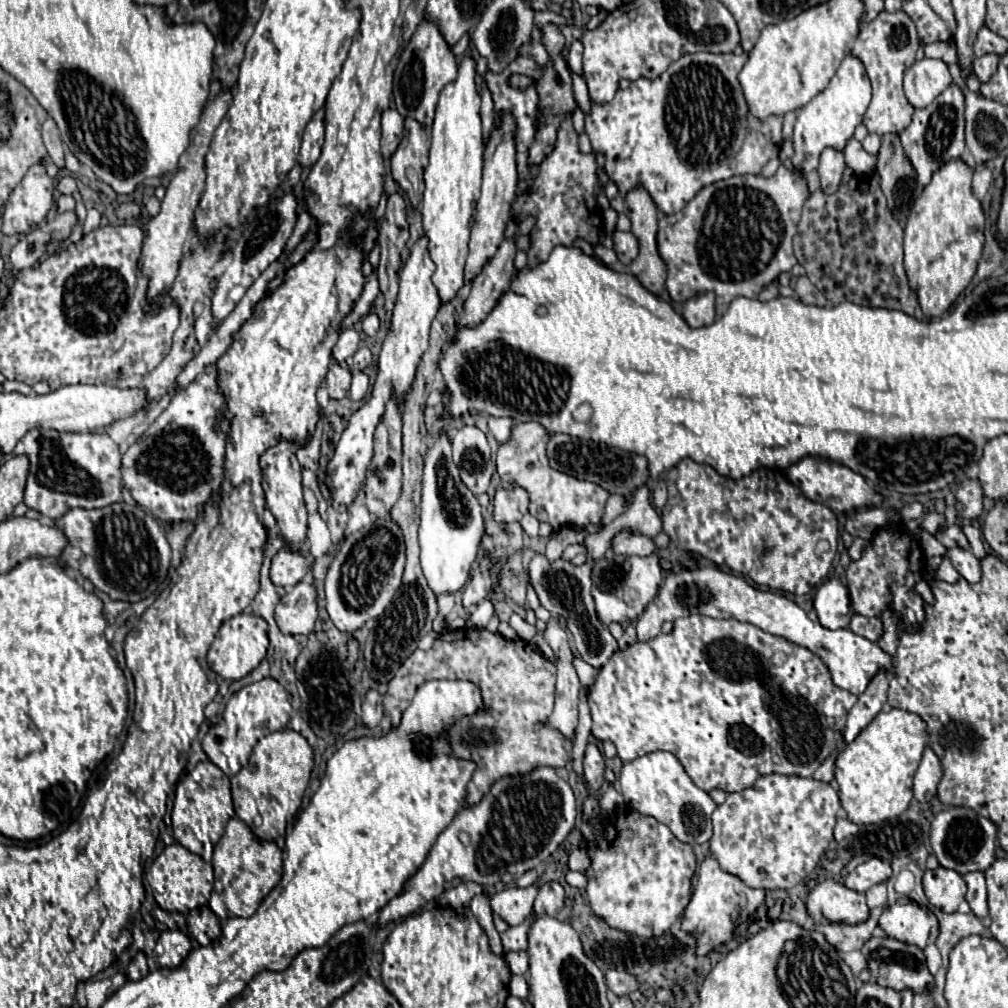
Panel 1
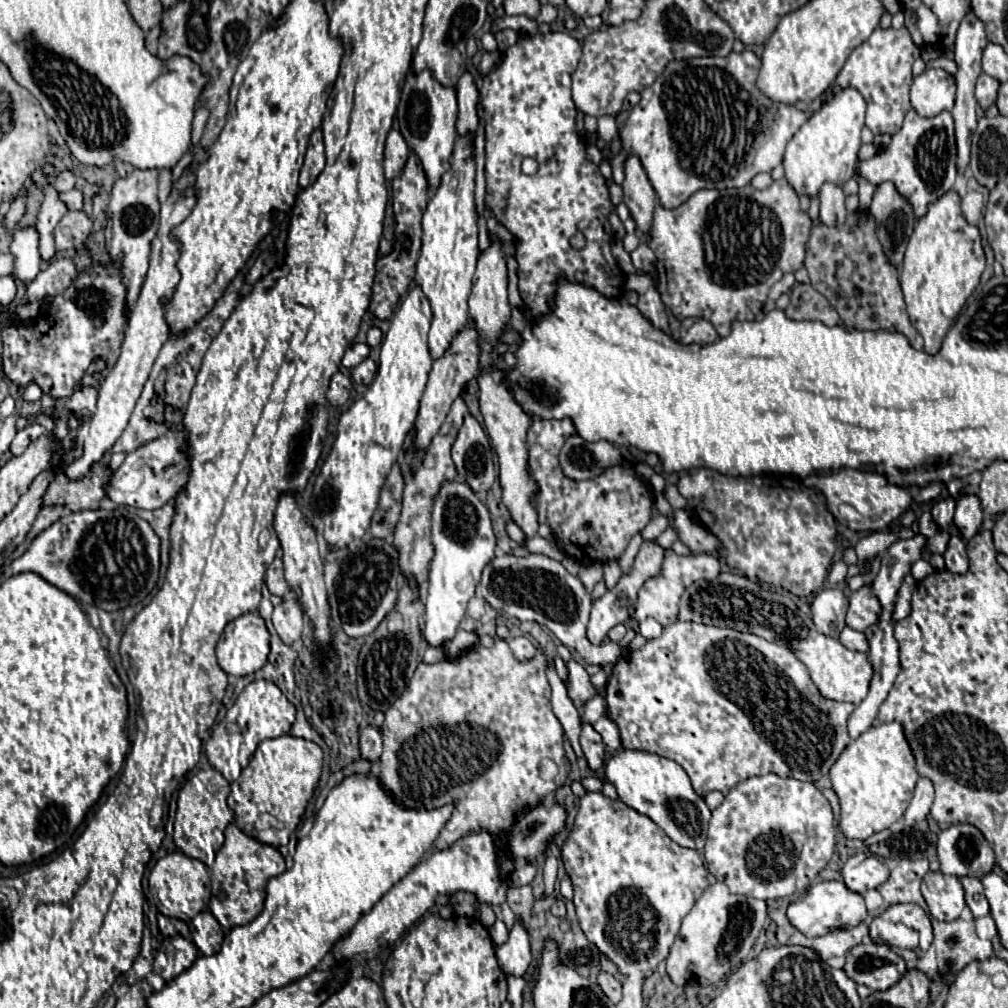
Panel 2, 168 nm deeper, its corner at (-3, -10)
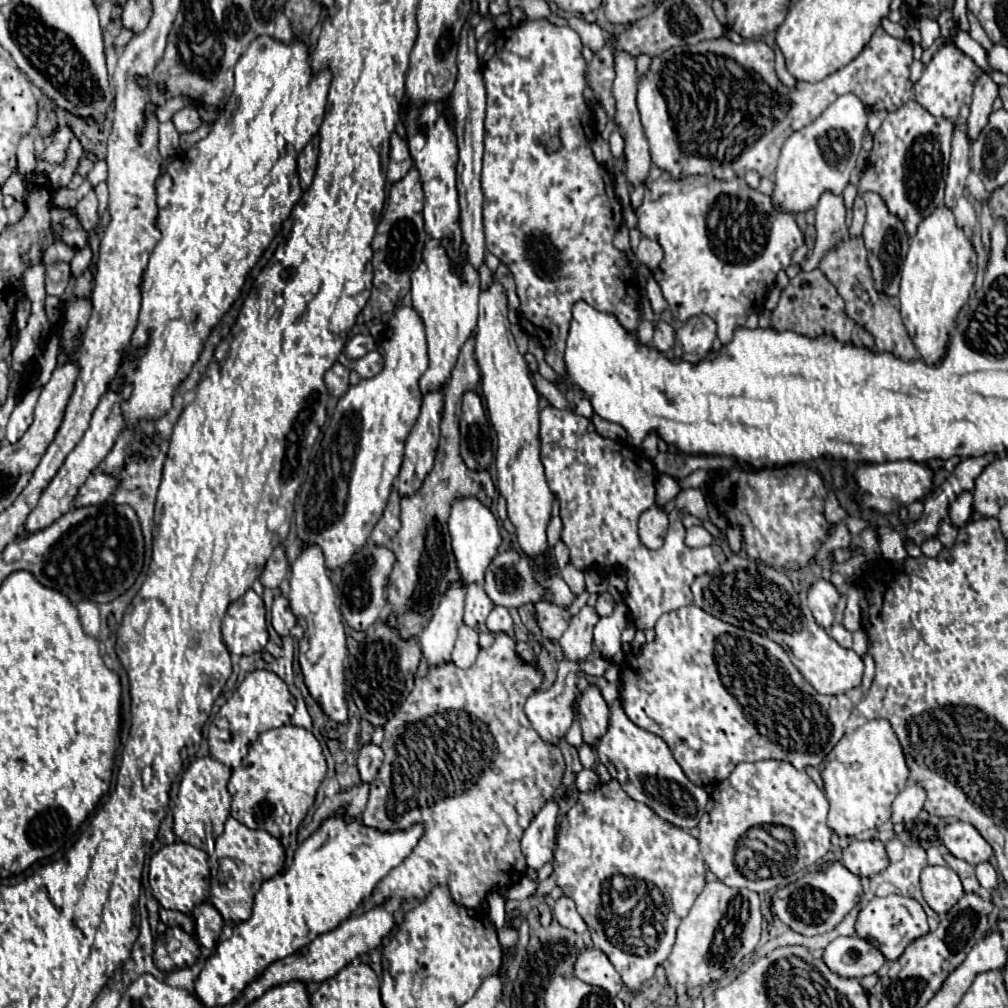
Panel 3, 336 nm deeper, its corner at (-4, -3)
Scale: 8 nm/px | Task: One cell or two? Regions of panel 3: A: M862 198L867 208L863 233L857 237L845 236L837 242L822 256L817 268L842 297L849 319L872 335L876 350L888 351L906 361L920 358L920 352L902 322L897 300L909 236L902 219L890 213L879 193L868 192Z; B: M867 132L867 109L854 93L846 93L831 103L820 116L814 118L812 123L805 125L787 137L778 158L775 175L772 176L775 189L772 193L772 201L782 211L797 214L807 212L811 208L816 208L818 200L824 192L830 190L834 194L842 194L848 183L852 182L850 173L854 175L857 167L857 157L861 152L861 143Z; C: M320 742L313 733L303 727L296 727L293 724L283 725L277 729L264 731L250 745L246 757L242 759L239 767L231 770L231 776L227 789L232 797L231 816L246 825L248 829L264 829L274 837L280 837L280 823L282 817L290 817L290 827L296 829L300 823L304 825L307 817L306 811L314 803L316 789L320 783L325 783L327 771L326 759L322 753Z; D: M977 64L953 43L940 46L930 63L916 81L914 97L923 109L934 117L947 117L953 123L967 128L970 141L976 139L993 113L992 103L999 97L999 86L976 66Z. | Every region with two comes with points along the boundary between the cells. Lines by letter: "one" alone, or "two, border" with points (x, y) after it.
A: two, border (862, 234), (874, 286), (896, 298)
B: one
C: one
D: two, border (982, 71), (974, 81), (966, 126)

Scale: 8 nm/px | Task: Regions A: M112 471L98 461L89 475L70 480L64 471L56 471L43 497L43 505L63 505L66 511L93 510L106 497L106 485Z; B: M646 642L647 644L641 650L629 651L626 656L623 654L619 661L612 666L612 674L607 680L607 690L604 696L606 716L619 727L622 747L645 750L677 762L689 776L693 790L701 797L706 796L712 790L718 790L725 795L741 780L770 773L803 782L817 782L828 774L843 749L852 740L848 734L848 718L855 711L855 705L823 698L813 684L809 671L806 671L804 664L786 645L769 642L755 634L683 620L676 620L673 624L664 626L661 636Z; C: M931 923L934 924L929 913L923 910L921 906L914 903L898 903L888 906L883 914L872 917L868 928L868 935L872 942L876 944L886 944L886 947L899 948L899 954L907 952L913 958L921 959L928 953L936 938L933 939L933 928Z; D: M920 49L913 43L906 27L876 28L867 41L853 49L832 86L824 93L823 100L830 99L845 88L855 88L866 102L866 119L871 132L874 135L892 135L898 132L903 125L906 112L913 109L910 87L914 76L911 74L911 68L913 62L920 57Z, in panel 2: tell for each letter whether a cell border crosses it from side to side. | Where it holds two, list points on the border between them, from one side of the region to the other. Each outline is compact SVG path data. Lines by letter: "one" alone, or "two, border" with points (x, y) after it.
A: one
B: one
C: one
D: one

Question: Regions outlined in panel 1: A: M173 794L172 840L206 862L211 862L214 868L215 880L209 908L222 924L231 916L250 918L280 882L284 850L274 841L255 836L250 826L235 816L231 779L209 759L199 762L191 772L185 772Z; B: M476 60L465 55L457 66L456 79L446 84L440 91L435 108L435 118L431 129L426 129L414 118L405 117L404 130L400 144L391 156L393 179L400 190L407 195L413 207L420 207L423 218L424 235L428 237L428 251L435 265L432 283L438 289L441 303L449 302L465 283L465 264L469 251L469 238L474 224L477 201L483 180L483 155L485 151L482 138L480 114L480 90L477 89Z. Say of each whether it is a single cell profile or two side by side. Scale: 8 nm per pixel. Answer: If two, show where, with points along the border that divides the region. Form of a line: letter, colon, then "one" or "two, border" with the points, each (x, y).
A: two, border (234, 814), (213, 846), (211, 861)
B: two, border (429, 129), (427, 162), (422, 174), (424, 188), (422, 190), (420, 206)

